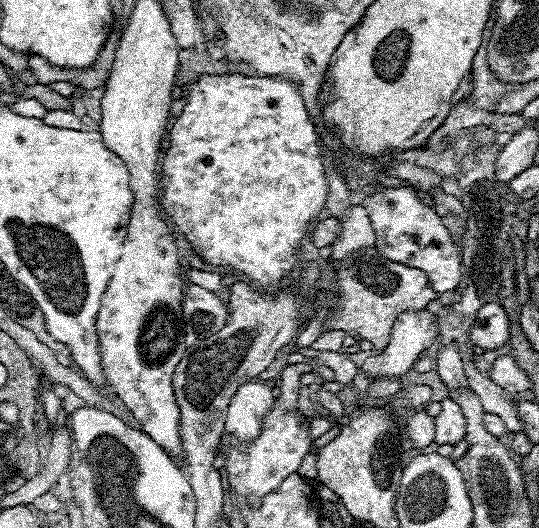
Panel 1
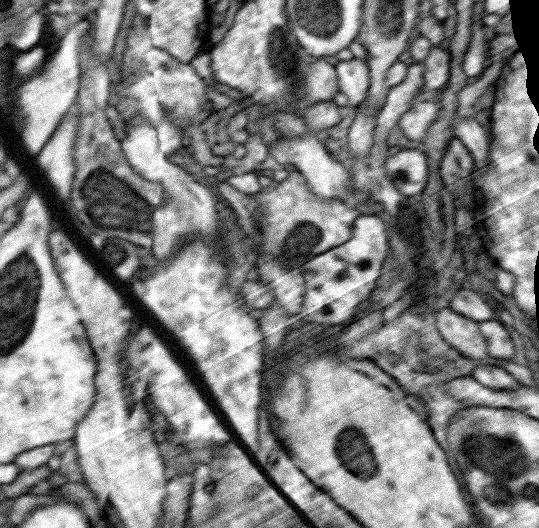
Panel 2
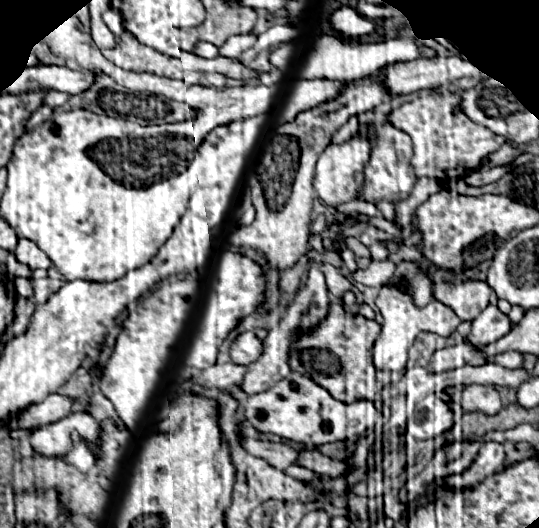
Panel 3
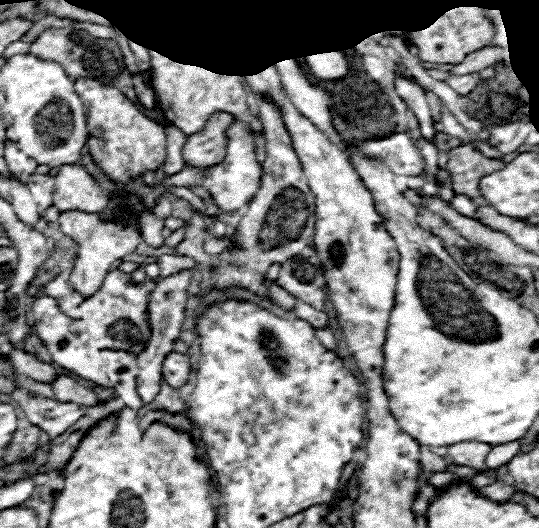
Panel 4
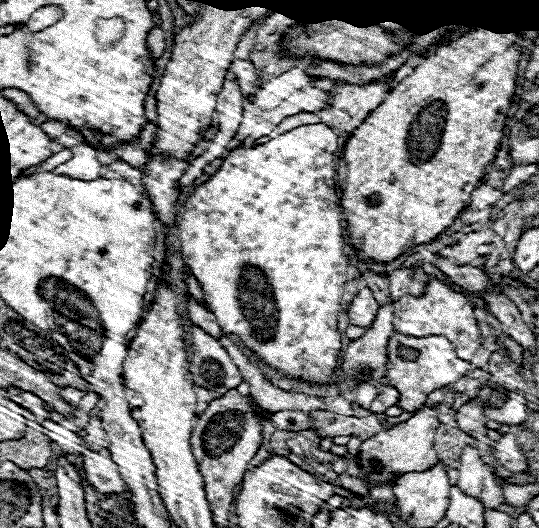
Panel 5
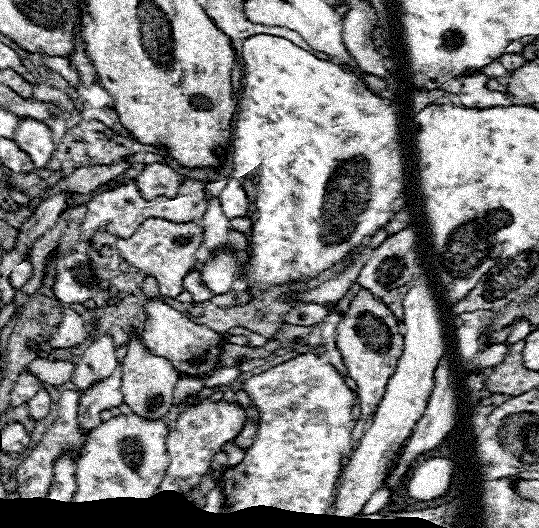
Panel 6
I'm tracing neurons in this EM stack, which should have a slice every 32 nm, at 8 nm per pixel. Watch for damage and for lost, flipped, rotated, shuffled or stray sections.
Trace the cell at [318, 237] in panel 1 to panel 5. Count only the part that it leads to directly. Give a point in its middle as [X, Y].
[362, 310]

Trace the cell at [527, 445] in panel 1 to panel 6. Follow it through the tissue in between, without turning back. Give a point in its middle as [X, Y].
[40, 405]

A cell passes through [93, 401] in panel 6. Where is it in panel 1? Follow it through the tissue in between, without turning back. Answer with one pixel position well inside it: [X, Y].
[450, 426]

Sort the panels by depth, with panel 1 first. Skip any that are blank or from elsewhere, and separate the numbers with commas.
1, 2, 3, 4, 5, 6

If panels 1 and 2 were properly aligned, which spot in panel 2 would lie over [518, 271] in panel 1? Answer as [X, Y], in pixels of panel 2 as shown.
[446, 220]

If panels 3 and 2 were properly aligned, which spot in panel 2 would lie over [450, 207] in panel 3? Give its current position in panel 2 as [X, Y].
[230, 52]

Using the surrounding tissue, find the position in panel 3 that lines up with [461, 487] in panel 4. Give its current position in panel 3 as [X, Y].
[8, 283]

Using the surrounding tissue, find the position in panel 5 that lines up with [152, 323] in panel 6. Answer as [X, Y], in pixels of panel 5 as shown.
[426, 439]

